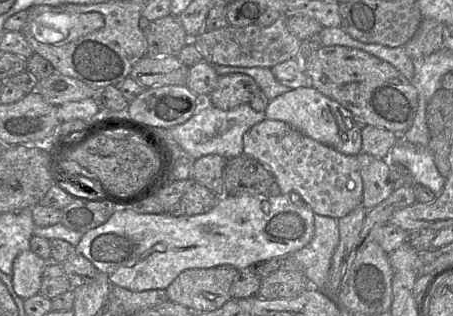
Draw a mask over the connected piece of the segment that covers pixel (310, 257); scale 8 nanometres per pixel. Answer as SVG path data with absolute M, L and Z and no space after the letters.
M319 214L314 215L314 236L302 249L292 253L292 257L301 265L301 272L307 277L309 285L323 289L331 265L333 253L339 243L338 219Z

